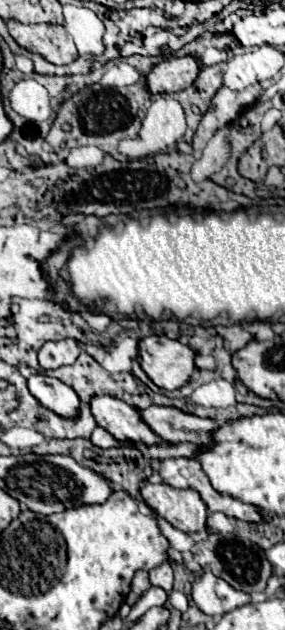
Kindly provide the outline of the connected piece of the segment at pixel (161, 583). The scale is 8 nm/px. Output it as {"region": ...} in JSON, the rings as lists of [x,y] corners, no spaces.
{"region":[[[166,561],[166,563],[162,563],[160,567],[156,567],[156,569],[152,569],[152,571],[150,571],[150,583],[152,583],[152,585],[162,587],[166,593],[170,593],[170,591],[172,591],[174,575],[172,575],[172,567],[170,567],[170,563],[168,563],[168,561]]]}

